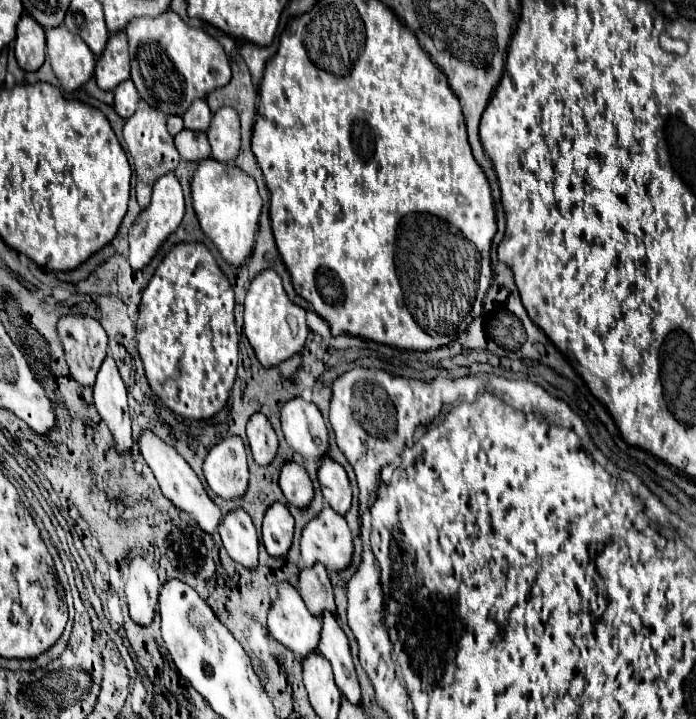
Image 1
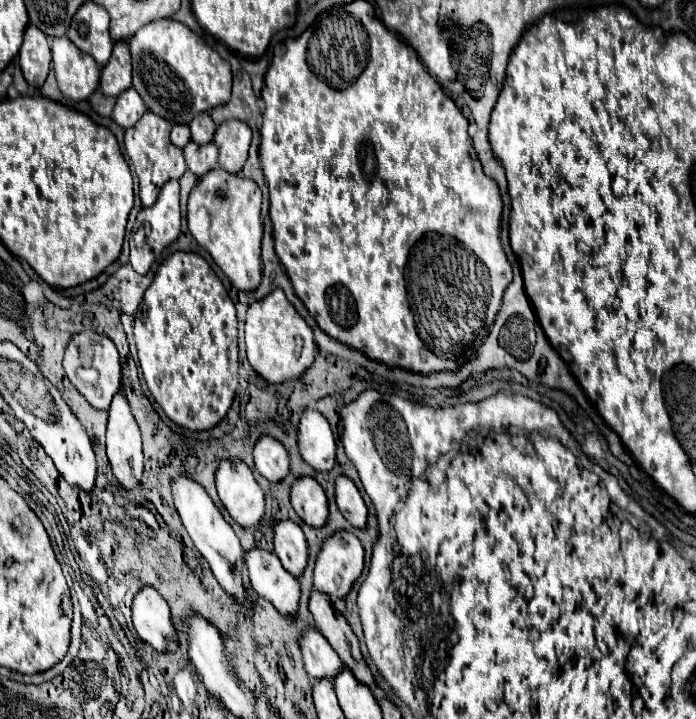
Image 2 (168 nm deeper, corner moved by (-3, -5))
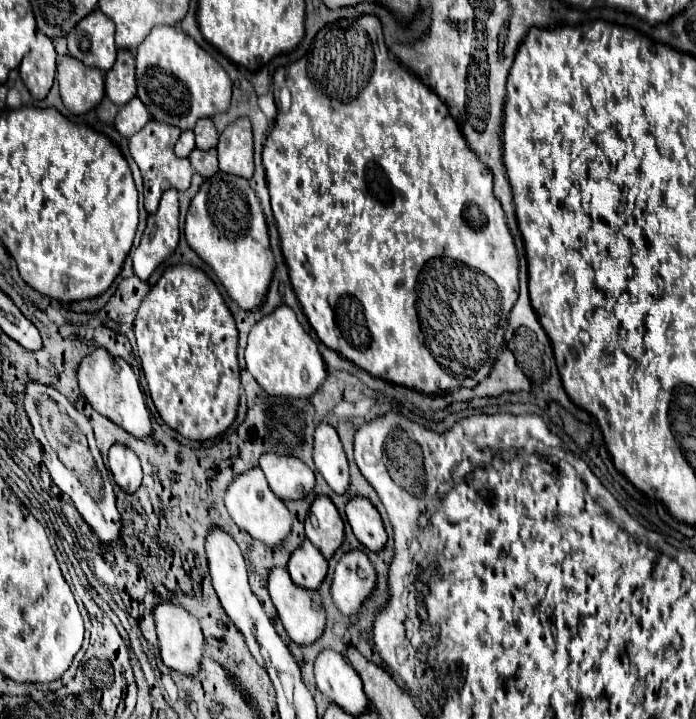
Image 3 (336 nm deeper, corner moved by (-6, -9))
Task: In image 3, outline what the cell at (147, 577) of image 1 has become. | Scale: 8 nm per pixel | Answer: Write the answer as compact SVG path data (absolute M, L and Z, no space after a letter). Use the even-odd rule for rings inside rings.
M159 602L159 606L155 606L153 610L153 620L155 620L155 632L157 632L159 654L163 664L181 674L193 674L199 668L199 662L203 658L203 644L205 644L197 618L193 618L183 606L171 602Z

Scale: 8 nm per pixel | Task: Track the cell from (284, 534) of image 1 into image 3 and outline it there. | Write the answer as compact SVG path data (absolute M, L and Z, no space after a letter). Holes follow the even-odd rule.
M303 540L301 546L291 554L287 570L297 586L315 590L327 574L327 560L309 540Z

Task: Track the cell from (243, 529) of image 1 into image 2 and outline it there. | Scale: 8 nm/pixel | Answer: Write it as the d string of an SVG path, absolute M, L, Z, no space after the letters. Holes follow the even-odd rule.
M260 548L246 554L246 566L258 596L266 598L286 618L294 618L300 602L300 580L284 570L274 552Z

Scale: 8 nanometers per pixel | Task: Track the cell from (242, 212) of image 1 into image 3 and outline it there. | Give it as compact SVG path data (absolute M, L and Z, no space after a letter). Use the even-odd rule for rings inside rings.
M225 172L205 178L191 200L185 218L185 238L189 246L215 270L229 296L243 310L261 306L271 282L275 260L269 248L267 222L249 180Z

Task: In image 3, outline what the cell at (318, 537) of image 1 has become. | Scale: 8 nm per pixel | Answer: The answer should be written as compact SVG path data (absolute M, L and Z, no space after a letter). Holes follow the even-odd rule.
M351 550L351 552L343 554L339 560L339 568L335 568L335 576L333 576L333 584L331 584L331 598L337 606L337 610L345 616L357 616L363 600L371 594L373 588L375 588L375 570L373 570L367 554L363 550Z

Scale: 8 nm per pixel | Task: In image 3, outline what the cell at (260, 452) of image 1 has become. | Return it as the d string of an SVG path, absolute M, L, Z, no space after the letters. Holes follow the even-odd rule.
M263 454L259 458L259 468L263 470L271 490L281 500L299 500L307 492L311 492L315 484L315 476L311 468L307 468L295 456Z

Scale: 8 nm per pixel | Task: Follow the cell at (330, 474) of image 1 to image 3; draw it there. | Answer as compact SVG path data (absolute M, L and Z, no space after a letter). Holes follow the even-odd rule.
M353 496L347 504L347 520L353 528L353 534L367 550L381 550L387 542L387 534L381 522L377 508L363 496Z

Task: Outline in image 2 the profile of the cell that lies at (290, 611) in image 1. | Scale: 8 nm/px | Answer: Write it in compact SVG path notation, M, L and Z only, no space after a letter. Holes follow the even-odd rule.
M306 630L300 642L300 650L304 656L306 672L314 680L334 680L336 674L344 668L338 654L332 650L328 640L318 630Z

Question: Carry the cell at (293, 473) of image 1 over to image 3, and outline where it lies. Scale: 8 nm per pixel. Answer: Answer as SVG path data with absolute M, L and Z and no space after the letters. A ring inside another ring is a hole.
M319 494L311 502L309 514L305 518L305 532L307 538L321 550L321 554L329 560L335 550L343 542L343 520L331 502L331 498Z

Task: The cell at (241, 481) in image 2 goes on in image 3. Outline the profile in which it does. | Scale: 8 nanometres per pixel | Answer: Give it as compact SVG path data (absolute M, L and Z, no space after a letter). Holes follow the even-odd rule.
M253 468L249 472L243 472L229 484L229 488L225 492L225 506L227 506L229 516L233 518L233 522L241 530L245 530L253 538L257 538L269 546L279 546L291 530L291 514L285 508L283 500L279 500L271 492L261 468Z

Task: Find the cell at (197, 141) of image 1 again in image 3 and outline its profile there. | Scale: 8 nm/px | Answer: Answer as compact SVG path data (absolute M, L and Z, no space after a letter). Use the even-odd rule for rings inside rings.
M195 148L189 154L189 162L191 162L193 170L197 174L201 174L203 178L209 178L209 176L213 176L219 170L219 166L217 166L217 150L207 150L205 152L205 150Z

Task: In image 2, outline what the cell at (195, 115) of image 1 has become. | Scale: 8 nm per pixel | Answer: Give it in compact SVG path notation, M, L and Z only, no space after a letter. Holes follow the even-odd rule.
M204 112L204 114L198 114L198 116L190 122L190 130L192 130L192 140L194 140L194 142L198 142L198 144L208 144L208 142L212 142L212 138L214 138L216 126L214 126L210 114Z

